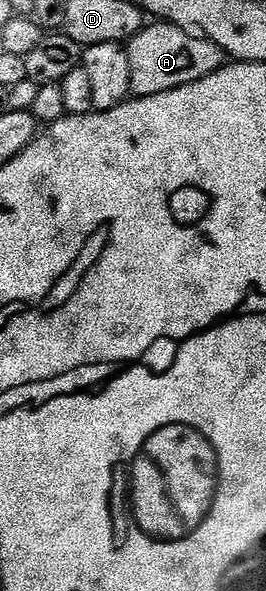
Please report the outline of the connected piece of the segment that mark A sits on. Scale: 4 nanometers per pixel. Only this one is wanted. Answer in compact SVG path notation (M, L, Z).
M153 21L142 27L140 33L129 40L127 50L131 61L131 92L137 97L167 93L179 85L199 81L222 70L227 63L227 56L219 49L219 45L164 21Z

